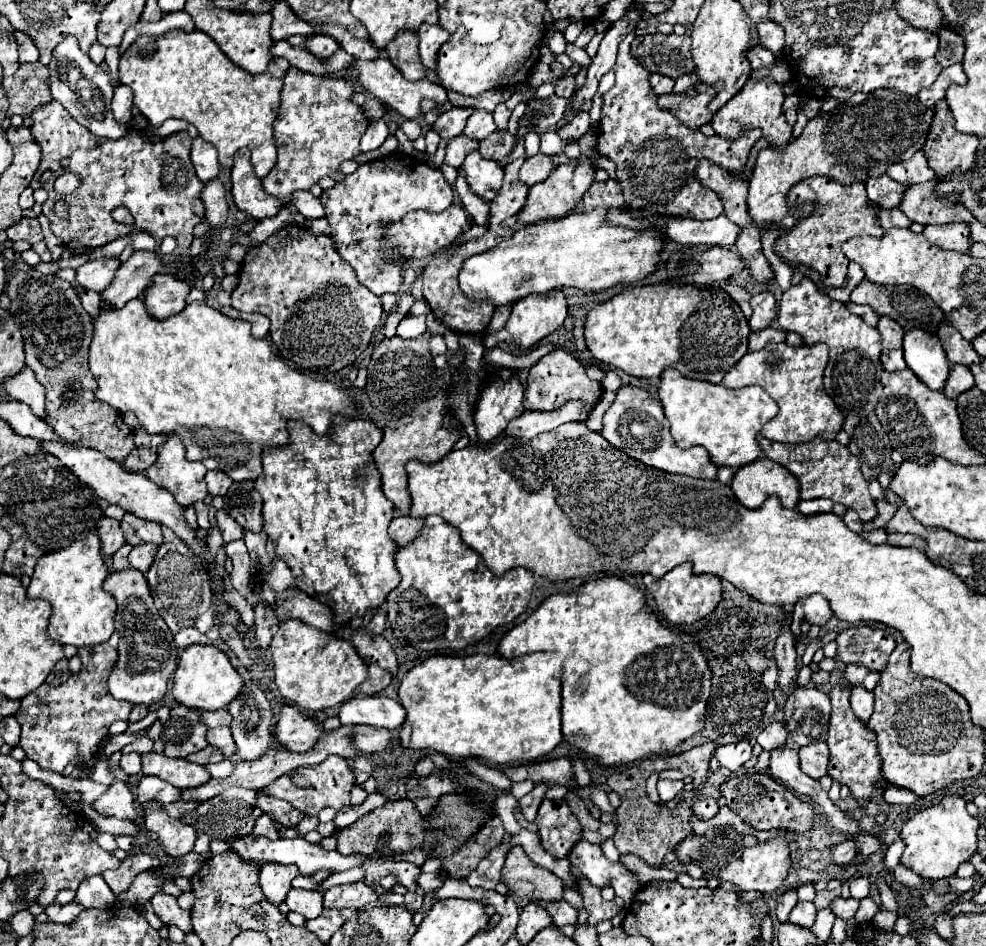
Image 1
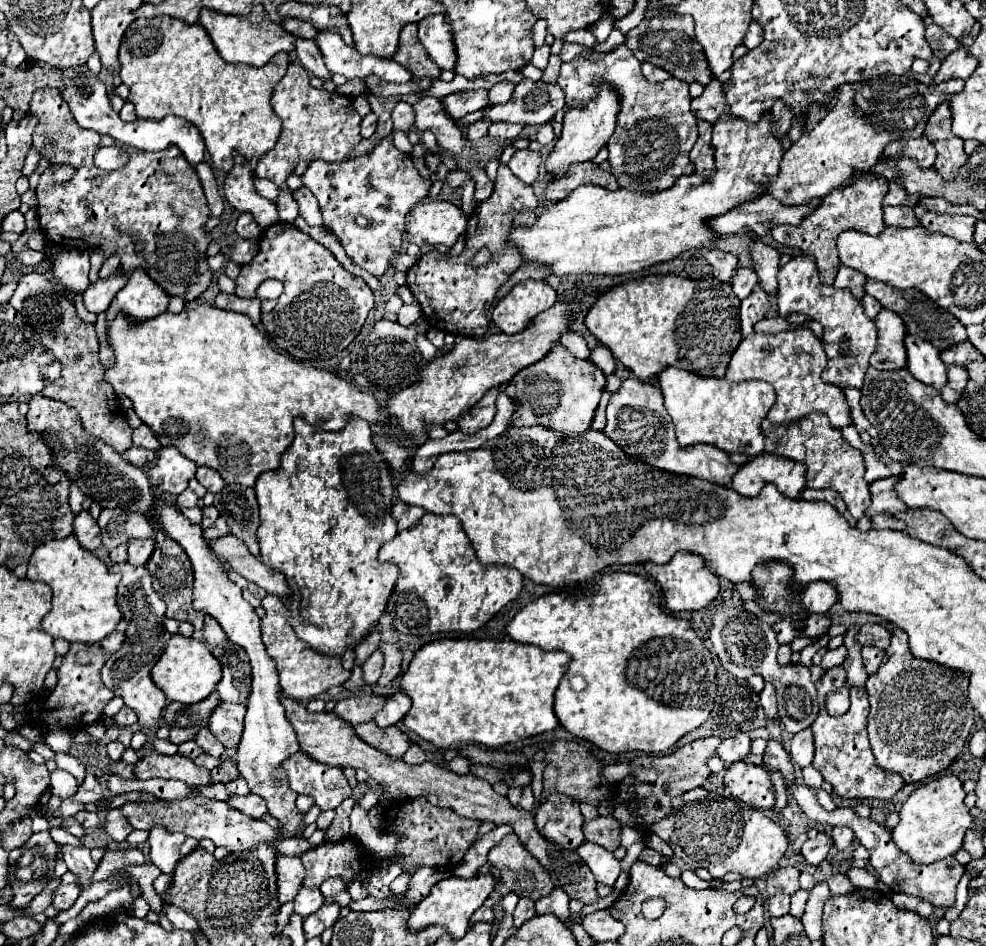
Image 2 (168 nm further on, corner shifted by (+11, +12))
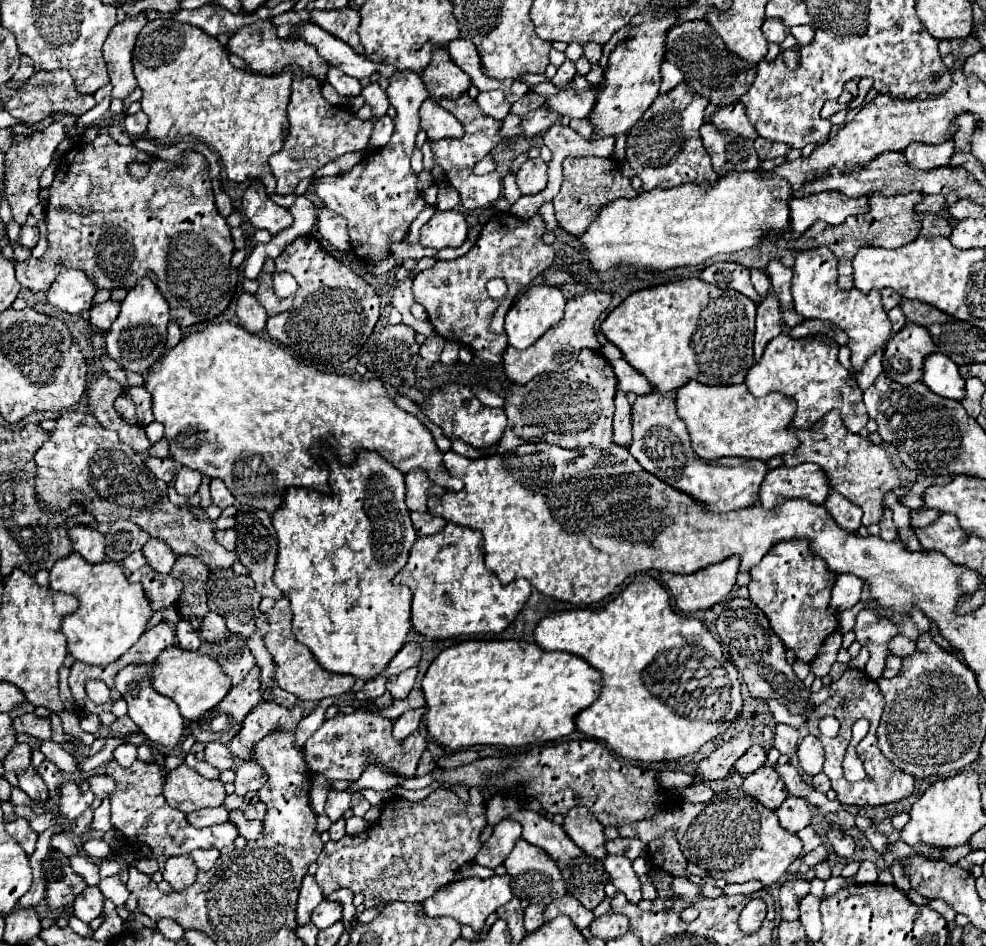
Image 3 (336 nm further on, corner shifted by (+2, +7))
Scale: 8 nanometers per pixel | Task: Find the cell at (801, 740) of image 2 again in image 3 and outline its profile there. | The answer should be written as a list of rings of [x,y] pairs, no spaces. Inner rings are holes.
[[[806,735],[802,741],[800,741],[800,747],[798,747],[798,761],[800,761],[800,767],[804,769],[806,775],[816,775],[822,771],[822,765],[824,765],[824,749],[822,749],[822,743],[818,737],[814,735]]]

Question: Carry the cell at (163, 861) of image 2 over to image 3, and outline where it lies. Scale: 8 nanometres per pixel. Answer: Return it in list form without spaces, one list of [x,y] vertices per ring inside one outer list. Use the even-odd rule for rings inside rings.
[[[176,855],[166,861],[162,875],[174,889],[186,889],[194,881],[196,865],[192,863],[190,855]]]

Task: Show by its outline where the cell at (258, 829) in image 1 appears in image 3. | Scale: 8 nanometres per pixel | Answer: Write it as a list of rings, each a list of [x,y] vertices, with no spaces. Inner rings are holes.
[[[258,801],[254,805],[248,805],[244,815],[246,815],[246,819],[260,819],[262,821],[266,817],[266,805],[262,801]]]

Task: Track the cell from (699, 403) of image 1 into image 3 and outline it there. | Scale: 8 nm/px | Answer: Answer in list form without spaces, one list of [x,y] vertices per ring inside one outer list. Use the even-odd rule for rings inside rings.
[[[688,381],[676,389],[676,413],[686,423],[692,449],[702,459],[746,457],[772,459],[784,451],[792,451],[798,441],[788,431],[794,417],[794,401],[784,393],[768,393],[754,397],[744,385],[702,385]]]

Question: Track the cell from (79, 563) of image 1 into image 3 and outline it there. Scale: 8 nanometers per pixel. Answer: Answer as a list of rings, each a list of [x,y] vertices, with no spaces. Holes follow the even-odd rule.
[[[78,553],[58,559],[50,569],[50,589],[78,597],[80,605],[62,621],[62,633],[68,639],[68,653],[90,665],[108,665],[124,655],[144,633],[152,617],[150,603],[140,583],[130,583],[124,569],[114,561],[88,563]]]

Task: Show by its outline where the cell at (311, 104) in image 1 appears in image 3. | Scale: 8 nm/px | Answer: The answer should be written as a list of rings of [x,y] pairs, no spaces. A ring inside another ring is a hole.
[[[312,75],[298,77],[292,81],[292,95],[288,103],[290,133],[284,149],[270,157],[272,175],[276,177],[276,193],[290,195],[304,177],[314,177],[326,163],[338,159],[350,151],[362,151],[372,137],[372,121],[356,119],[356,115],[344,107],[330,105],[322,93],[320,83]]]

